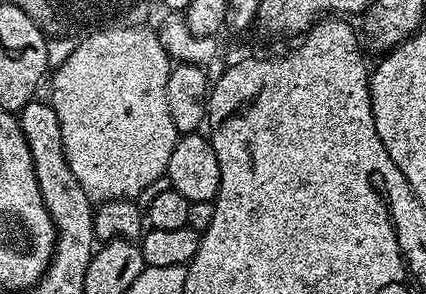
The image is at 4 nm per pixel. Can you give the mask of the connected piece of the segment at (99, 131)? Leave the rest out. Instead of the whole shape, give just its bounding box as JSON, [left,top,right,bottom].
[49,26,177,201]

